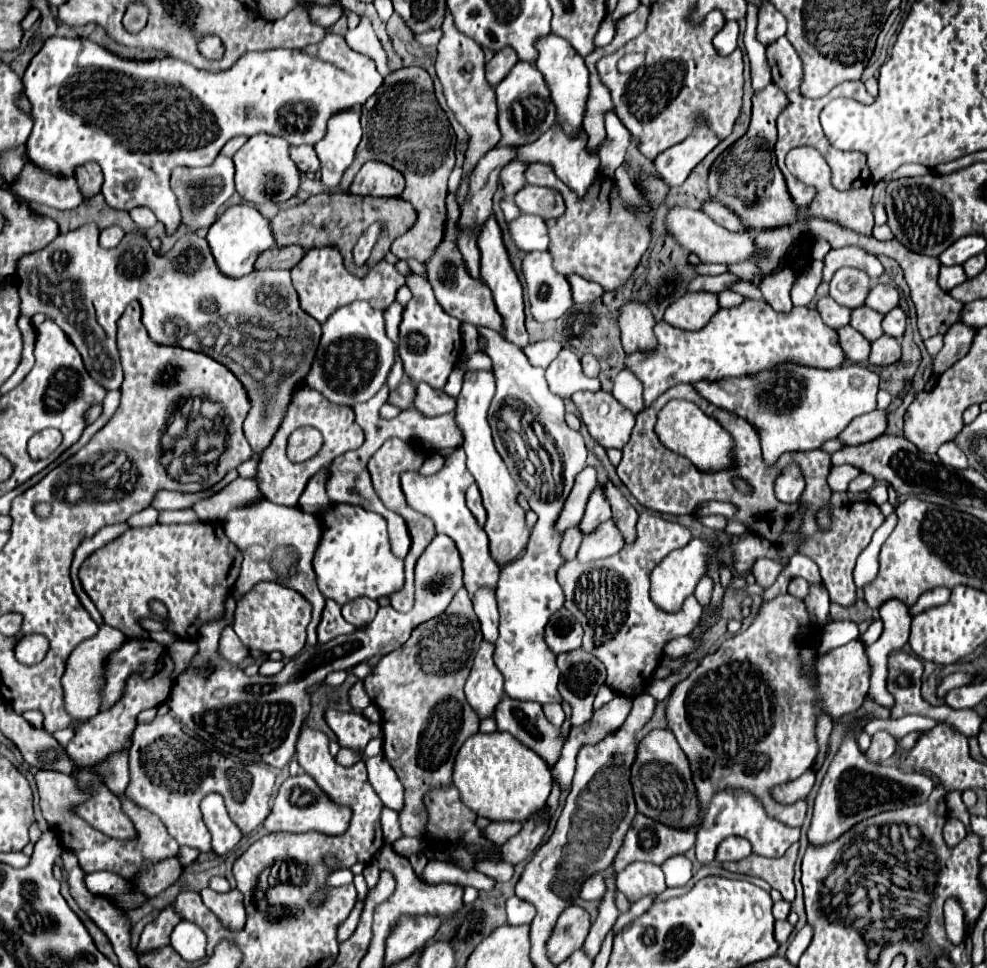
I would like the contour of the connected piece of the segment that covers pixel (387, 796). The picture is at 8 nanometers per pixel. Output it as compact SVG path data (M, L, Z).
M379 754L368 759L368 769L370 769L370 781L374 783L374 789L384 806L390 807L394 811L403 807L404 789L402 789L402 783L398 781L394 769L388 765L384 755Z

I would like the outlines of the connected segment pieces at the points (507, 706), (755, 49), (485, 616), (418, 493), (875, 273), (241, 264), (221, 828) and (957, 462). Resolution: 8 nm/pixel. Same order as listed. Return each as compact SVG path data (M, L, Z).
M504 695L500 705L496 705L494 719L500 731L512 733L520 743L546 759L548 765L558 761L564 739L560 737L560 729L550 725L550 721L544 717L540 703L516 701Z
M748 3L746 11L746 31L744 31L744 47L750 57L751 84L754 91L760 91L770 83L770 67L766 63L764 47L760 41L756 41L756 15L758 7L754 3Z
M480 589L476 593L474 601L474 611L480 619L484 639L494 643L498 639L498 609L496 609L496 591L494 589Z
M458 447L452 453L448 453L444 457L444 465L438 473L420 475L418 471L406 471L400 475L400 483L402 483L402 491L404 491L408 505L414 507L418 513L426 513L426 517L430 517L434 521L436 531L448 535L456 543L460 557L462 557L462 565L464 565L464 587L468 589L470 597L482 585L496 587L500 569L498 569L496 561L492 561L492 557L490 557L488 537L486 537L484 529L478 525L478 521L472 517L472 513L466 507L464 495L466 495L466 489L474 483L474 477L466 469L464 449Z
M842 247L842 249L832 249L826 255L822 283L828 283L840 267L862 269L864 273L868 273L870 279L878 279L884 273L884 267L882 267L882 263L878 261L876 255L870 255L860 247Z
M246 203L228 207L216 219L216 223L210 225L206 241L210 245L210 251L214 255L214 261L216 261L216 267L220 269L220 273L224 273L226 277L232 277L232 279L238 279L238 277L250 273L256 257L262 251L276 245L272 231L270 231L270 221L264 215L260 215L256 207L246 205Z
M216 793L206 795L200 803L200 809L204 815L204 823L212 833L212 849L218 855L230 853L242 839L242 833L238 825L228 817L222 796Z
M944 443L944 445L940 445L940 449L938 449L936 455L938 455L946 465L952 465L952 467L956 467L956 469L966 469L966 467L968 467L964 453L962 453L954 443Z

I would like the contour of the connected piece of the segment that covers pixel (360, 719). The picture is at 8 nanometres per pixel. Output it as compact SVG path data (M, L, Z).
M334 709L326 711L326 723L334 731L338 745L362 753L366 743L374 737L382 737L378 723L372 723L362 713L340 713Z

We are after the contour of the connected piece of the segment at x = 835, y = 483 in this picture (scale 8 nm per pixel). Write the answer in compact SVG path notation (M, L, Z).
M848 464L833 466L827 481L833 492L846 492L849 483L860 473L859 468Z

